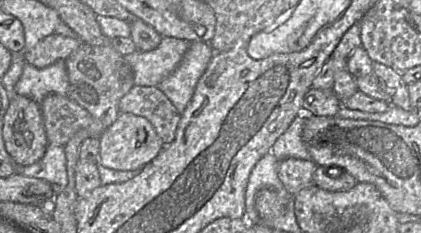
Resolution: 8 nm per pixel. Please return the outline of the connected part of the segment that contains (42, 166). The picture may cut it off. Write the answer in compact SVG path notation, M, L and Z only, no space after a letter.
M49 143L44 156L29 166L16 164L16 172L25 177L44 179L53 185L55 194L68 184L66 154L63 146Z

